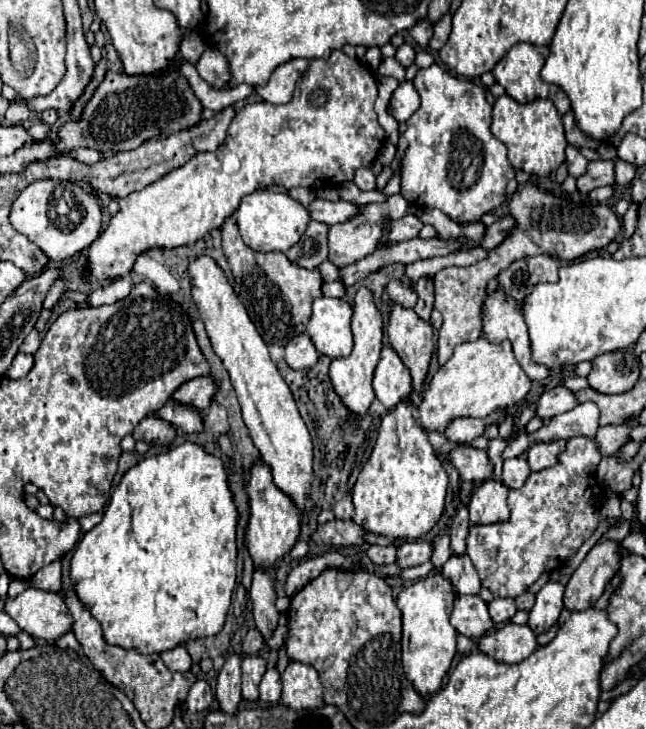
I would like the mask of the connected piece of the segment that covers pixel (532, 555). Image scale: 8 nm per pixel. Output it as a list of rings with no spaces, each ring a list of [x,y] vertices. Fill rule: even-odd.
[[[571,437],[567,441],[567,447],[563,455],[559,455],[557,465],[533,471],[527,477],[527,483],[519,489],[509,491],[509,509],[511,517],[505,523],[493,523],[493,525],[471,525],[469,537],[467,537],[467,555],[471,557],[473,565],[479,571],[481,585],[487,587],[493,597],[517,597],[525,593],[547,569],[549,559],[549,571],[561,567],[567,563],[583,545],[585,539],[593,535],[597,525],[601,523],[601,503],[603,503],[603,489],[595,481],[595,469],[601,461],[597,439],[589,437]]]

